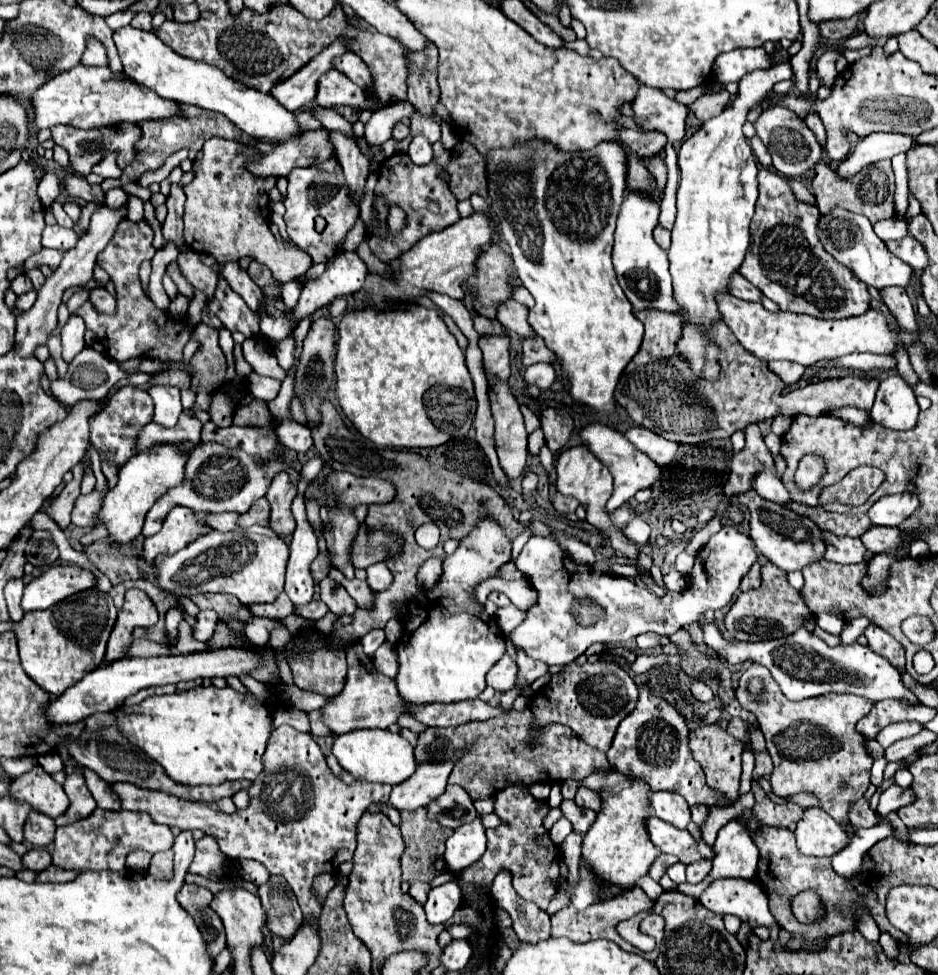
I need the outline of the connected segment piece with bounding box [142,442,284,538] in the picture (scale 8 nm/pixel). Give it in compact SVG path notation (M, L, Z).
M214 442L212 444L198 444L186 464L186 480L178 488L172 488L166 496L162 496L162 500L158 500L150 508L150 512L146 514L144 528L142 528L142 536L144 538L154 536L162 528L162 522L174 504L192 506L196 512L230 510L230 512L244 514L258 498L262 498L268 492L272 476L278 470L284 470L282 462L260 464L258 460L248 456L246 452L238 452L238 450L226 448L222 444L214 444Z

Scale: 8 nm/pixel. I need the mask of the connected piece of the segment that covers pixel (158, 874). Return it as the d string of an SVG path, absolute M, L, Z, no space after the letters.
M166 850L166 852L154 854L148 874L152 874L154 878L160 878L160 880L170 880L174 876L174 852Z

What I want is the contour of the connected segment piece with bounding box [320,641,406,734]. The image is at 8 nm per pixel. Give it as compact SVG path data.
M360 641L346 649L346 660L348 670L344 690L338 696L330 698L320 708L320 716L322 716L324 724L334 734L342 734L342 732L358 730L358 728L388 728L390 724L394 724L406 708L406 702L402 702L398 696L394 680L380 674L374 668L372 658L362 652Z

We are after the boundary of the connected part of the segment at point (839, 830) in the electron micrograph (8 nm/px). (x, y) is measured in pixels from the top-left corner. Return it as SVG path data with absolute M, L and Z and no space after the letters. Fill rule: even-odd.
M806 808L794 834L806 856L832 856L850 842L844 828L820 808Z

